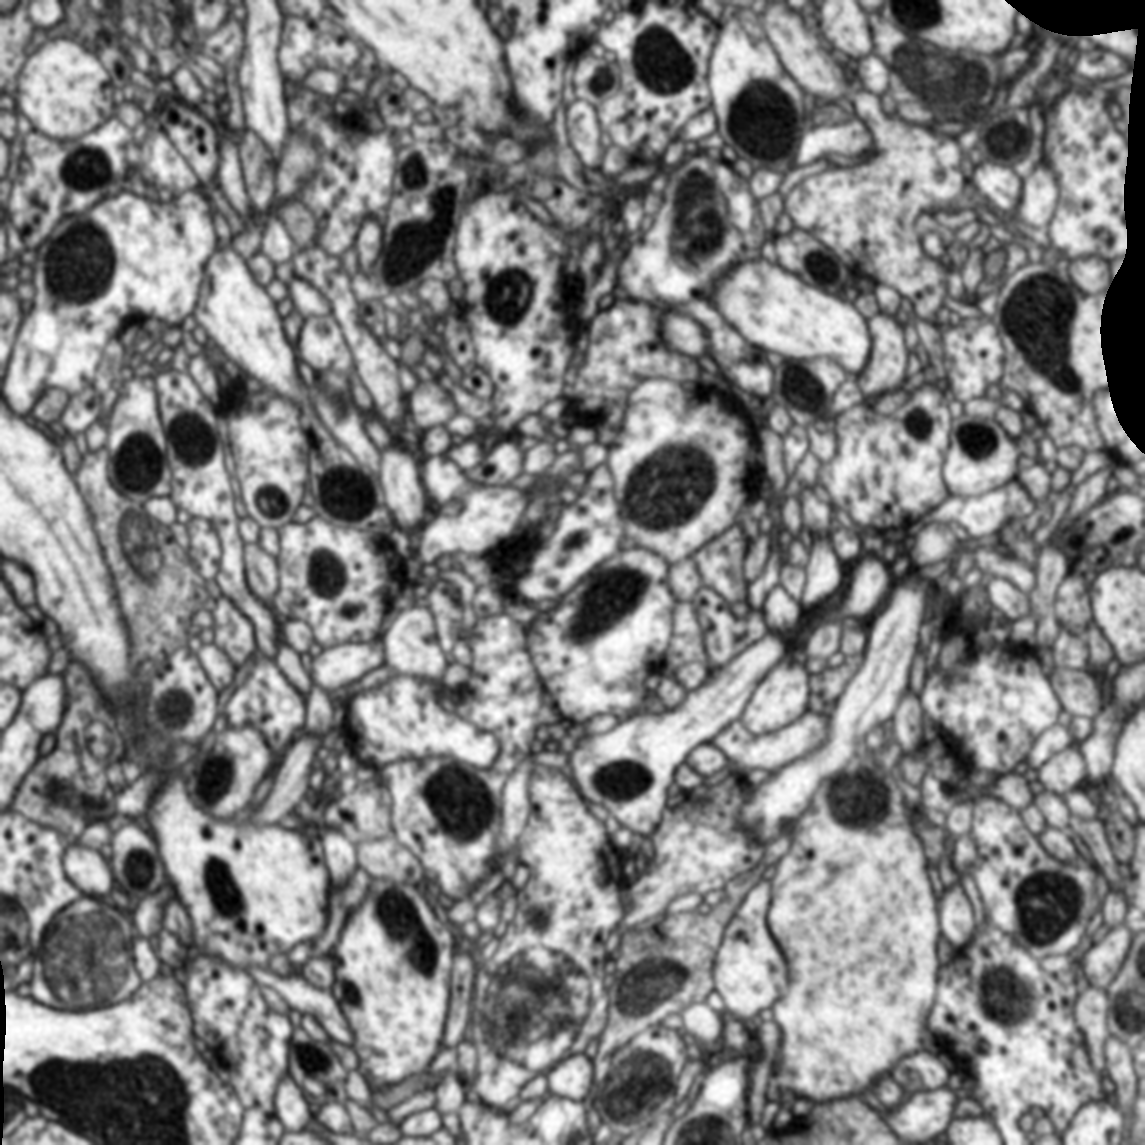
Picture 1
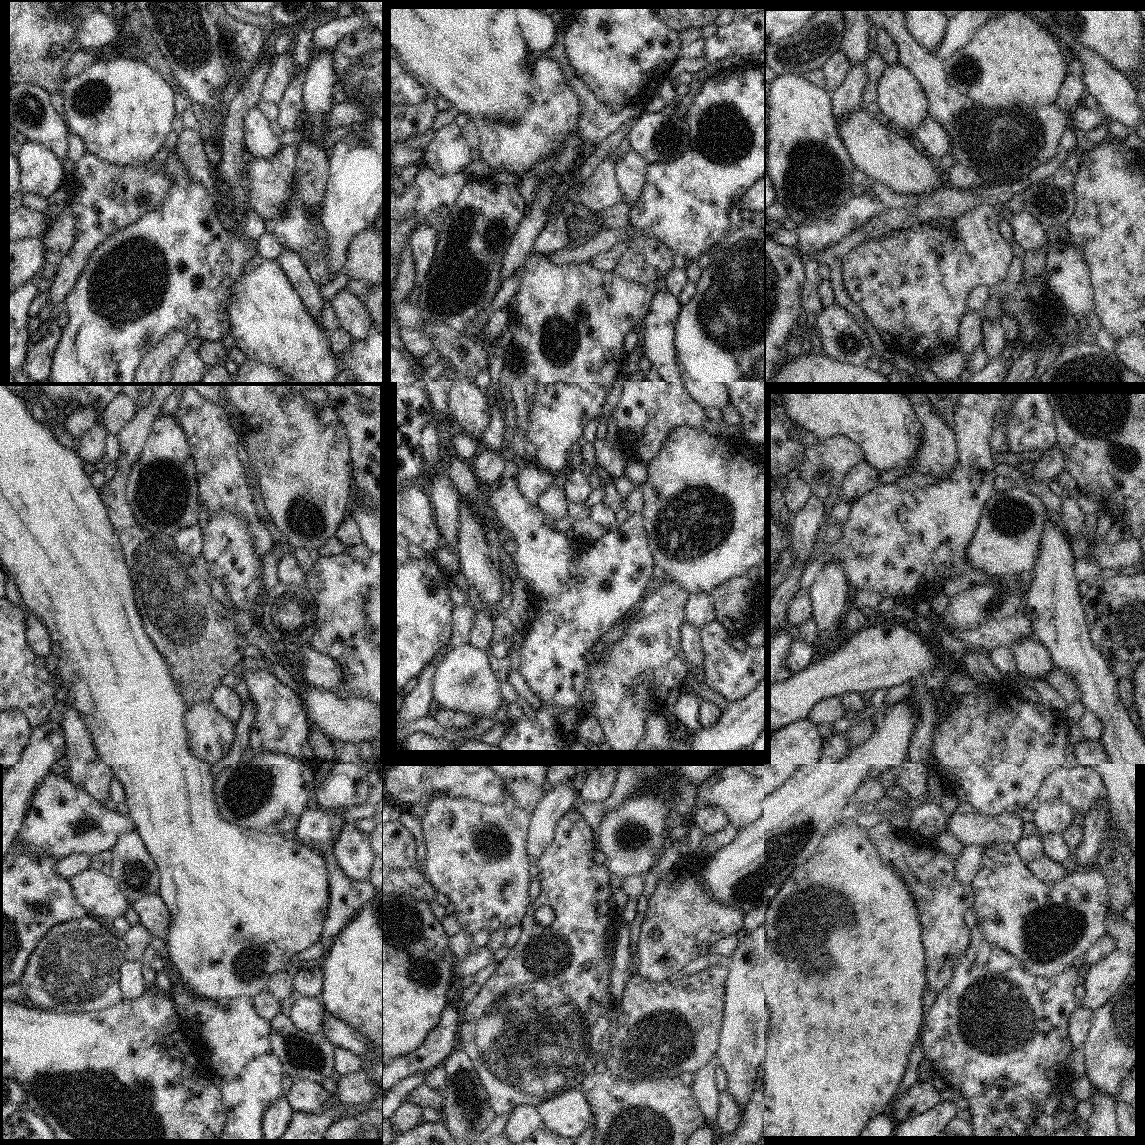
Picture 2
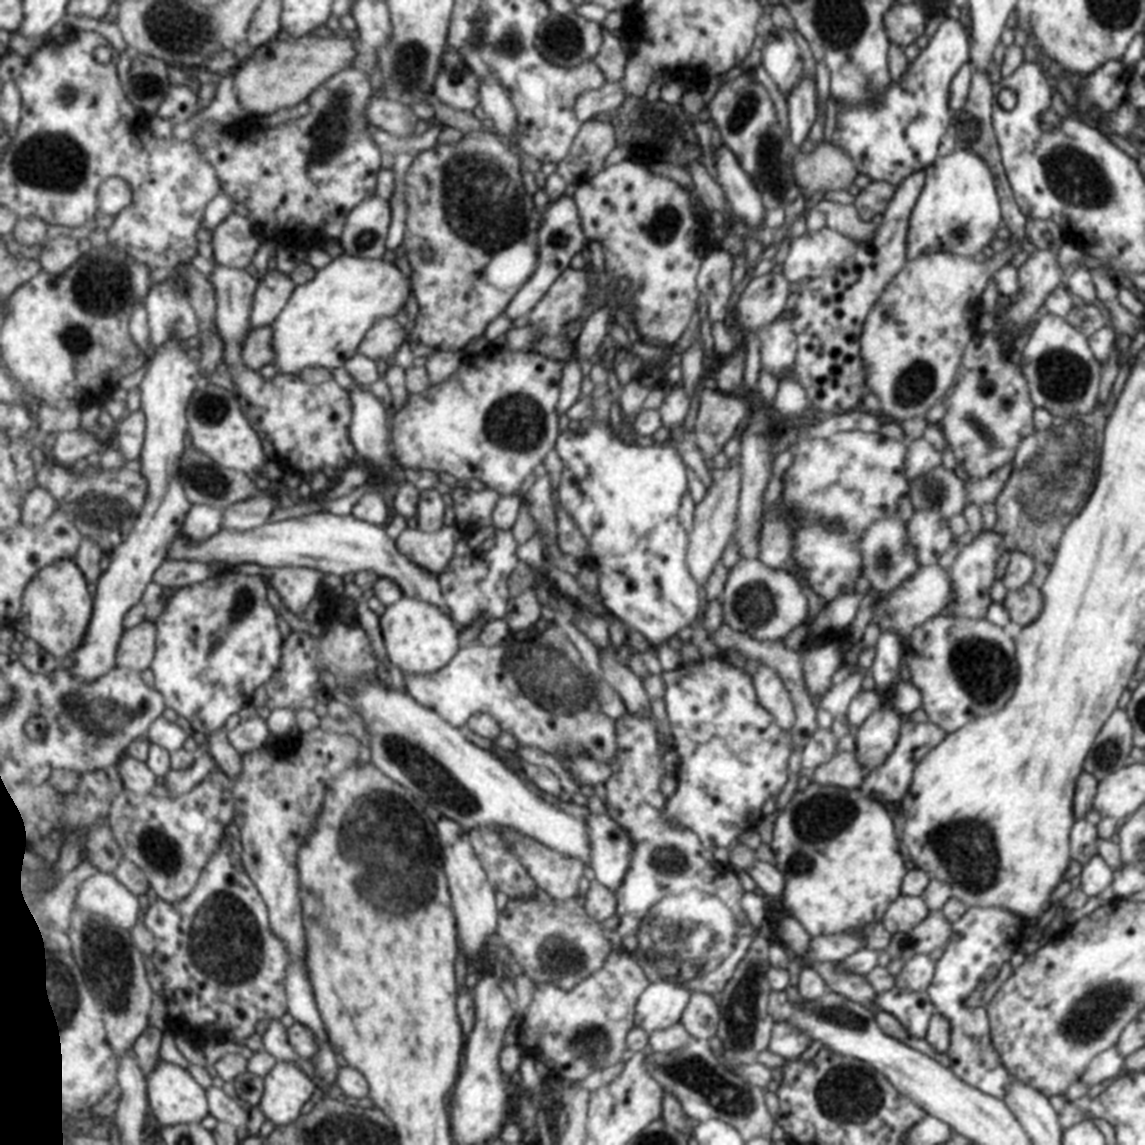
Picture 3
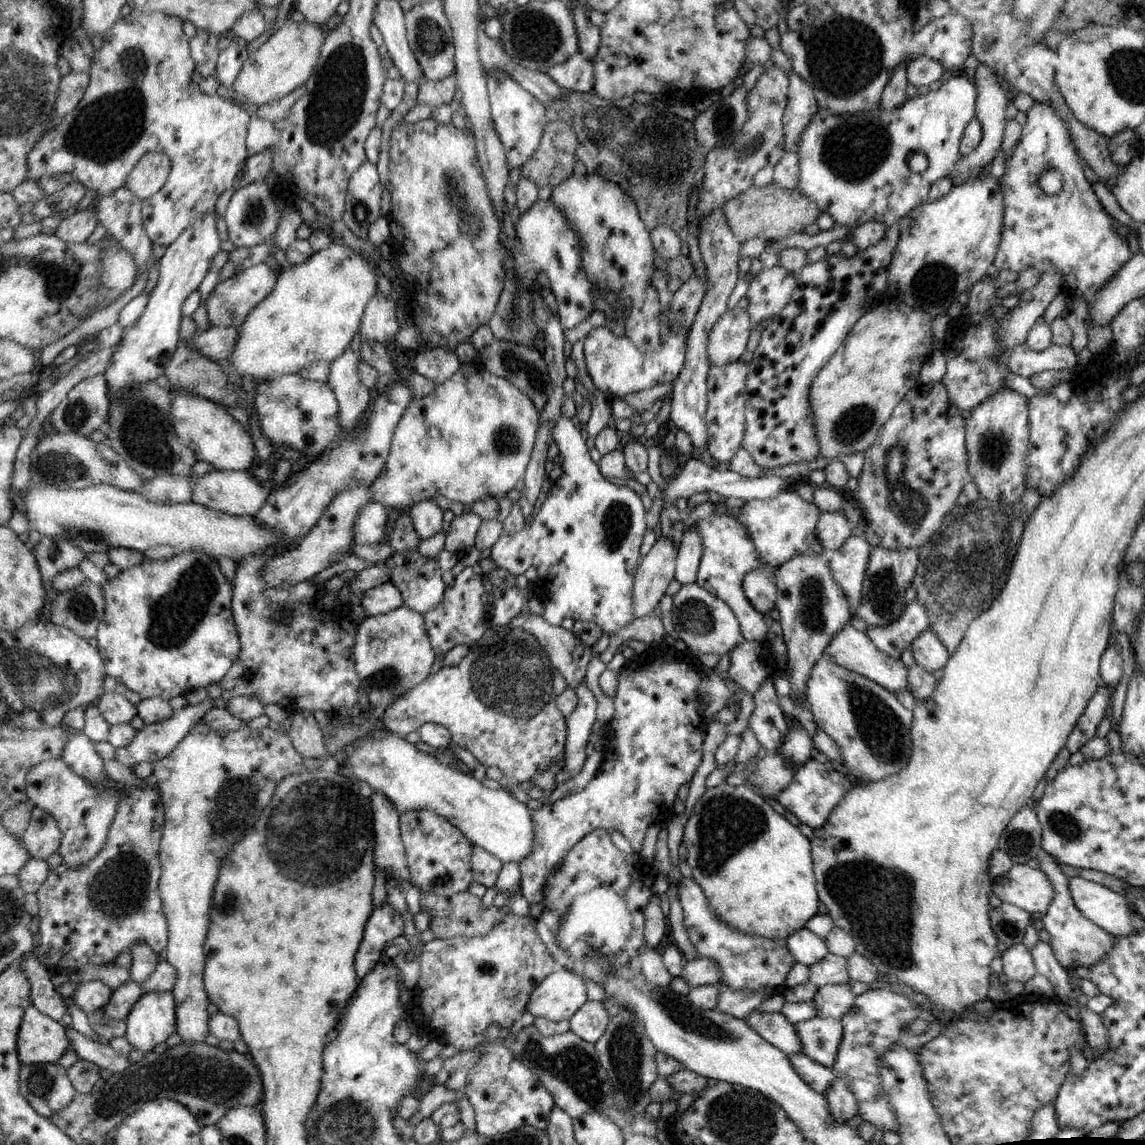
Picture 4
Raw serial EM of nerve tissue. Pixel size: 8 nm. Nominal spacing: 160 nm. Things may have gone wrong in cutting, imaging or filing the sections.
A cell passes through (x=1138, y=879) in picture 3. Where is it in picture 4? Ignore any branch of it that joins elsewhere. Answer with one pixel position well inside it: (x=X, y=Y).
(x=1077, y=941)

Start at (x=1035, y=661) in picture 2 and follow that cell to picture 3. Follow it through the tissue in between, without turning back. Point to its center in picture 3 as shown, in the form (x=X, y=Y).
(x=203, y=521)

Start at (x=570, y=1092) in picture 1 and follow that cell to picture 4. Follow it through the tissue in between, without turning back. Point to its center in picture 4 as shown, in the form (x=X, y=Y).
(x=563, y=994)

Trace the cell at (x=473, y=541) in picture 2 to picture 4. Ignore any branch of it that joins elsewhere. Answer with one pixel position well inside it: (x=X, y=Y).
(x=658, y=570)

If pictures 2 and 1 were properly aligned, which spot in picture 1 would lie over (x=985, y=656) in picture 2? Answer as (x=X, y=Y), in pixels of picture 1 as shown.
(x=955, y=578)

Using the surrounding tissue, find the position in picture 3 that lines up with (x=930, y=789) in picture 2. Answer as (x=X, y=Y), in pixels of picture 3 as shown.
(x=268, y=706)

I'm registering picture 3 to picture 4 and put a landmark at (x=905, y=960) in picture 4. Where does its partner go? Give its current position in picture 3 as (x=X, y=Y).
(x=993, y=898)

